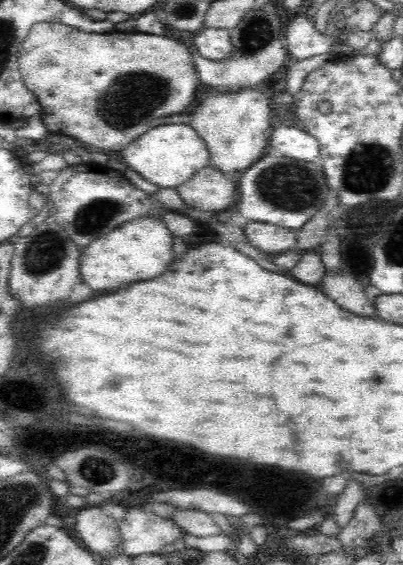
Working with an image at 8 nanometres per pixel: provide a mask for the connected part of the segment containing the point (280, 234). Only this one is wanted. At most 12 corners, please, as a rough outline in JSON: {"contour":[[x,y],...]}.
{"contour":[[241,222],[253,247],[272,256],[295,250],[296,231]]}

